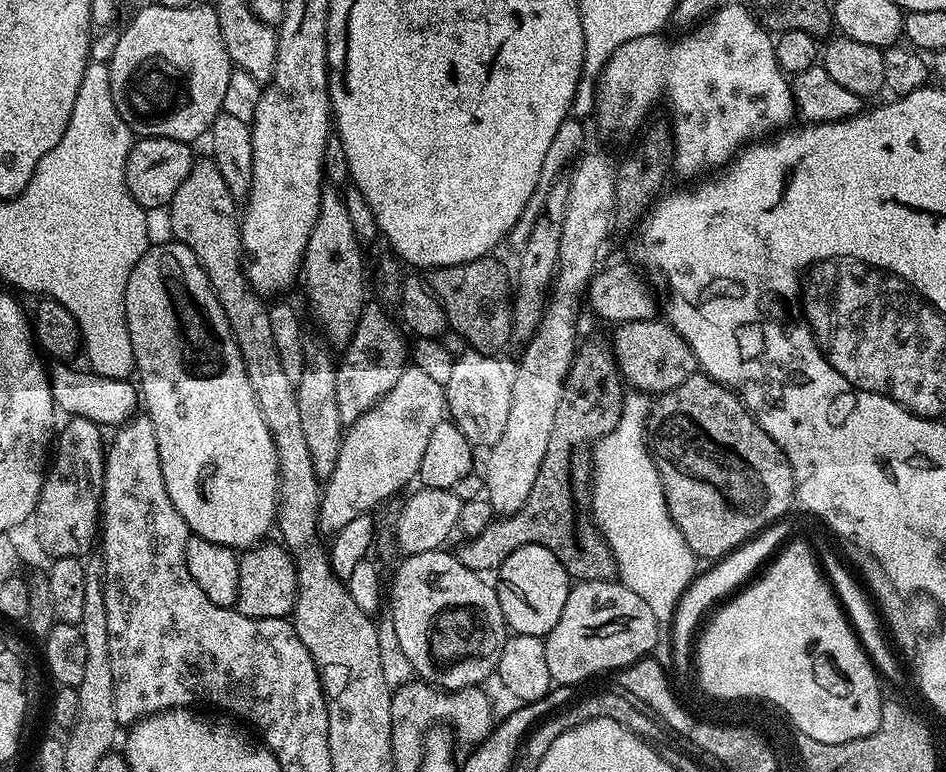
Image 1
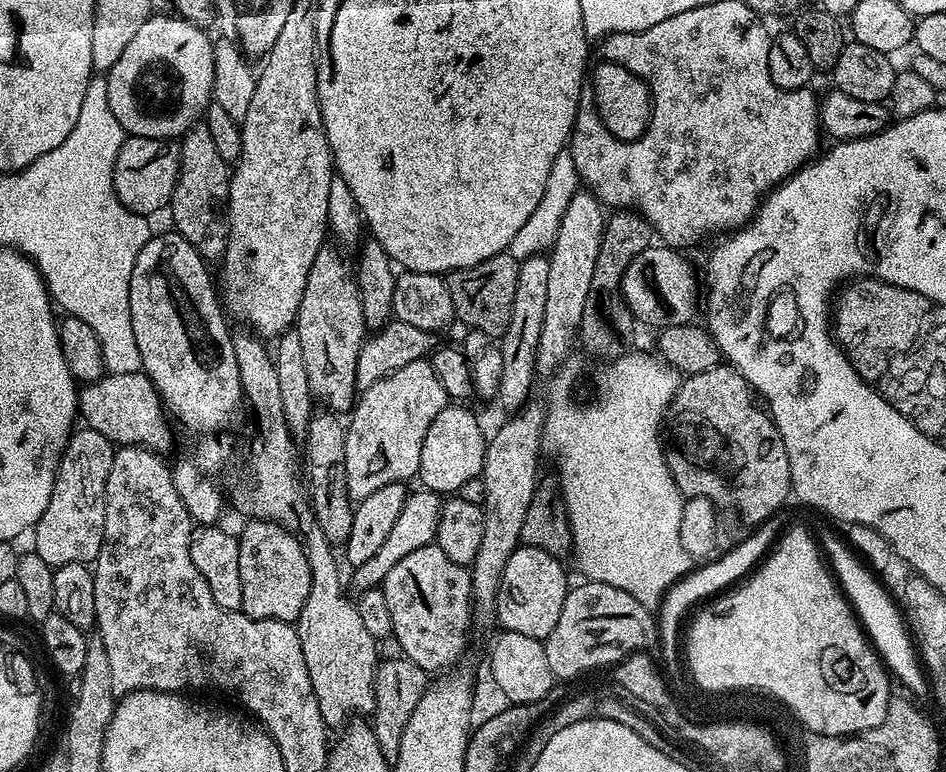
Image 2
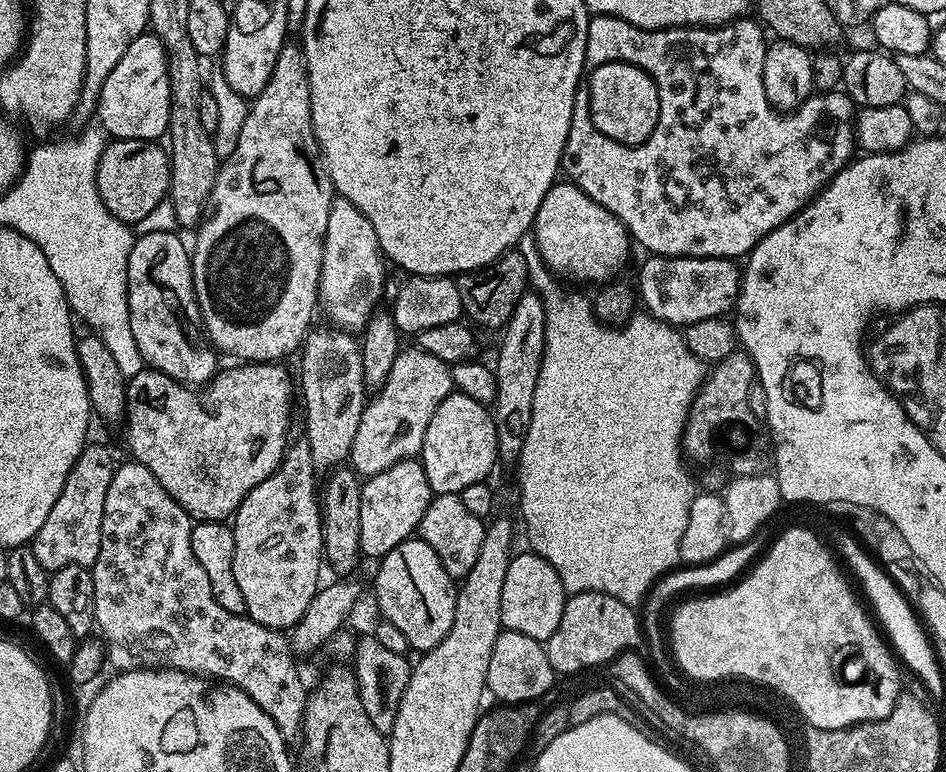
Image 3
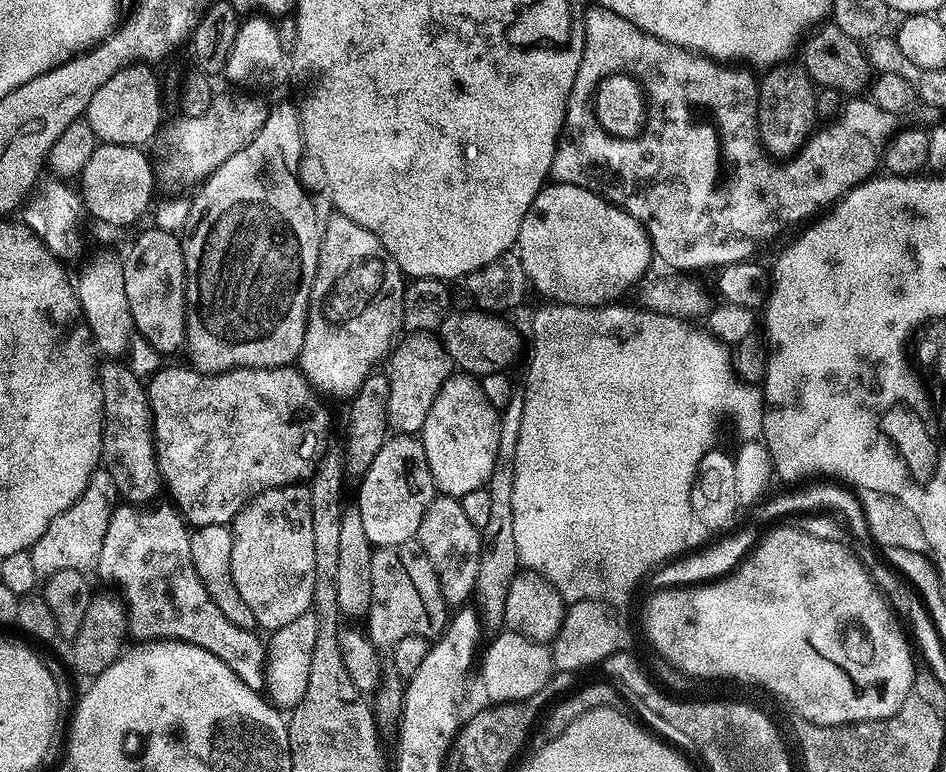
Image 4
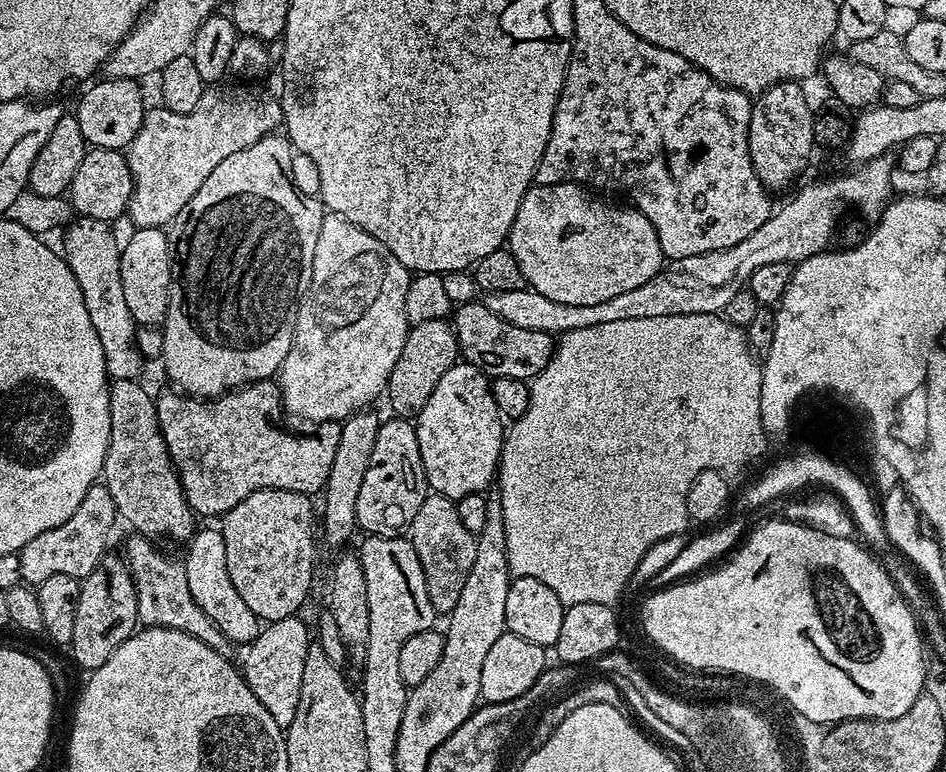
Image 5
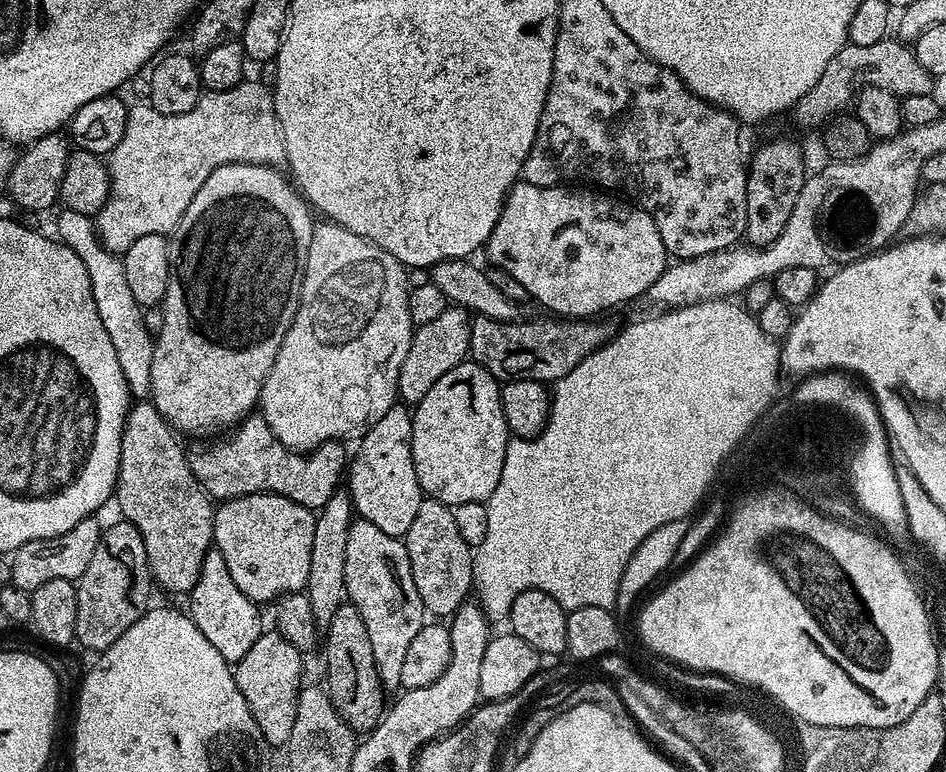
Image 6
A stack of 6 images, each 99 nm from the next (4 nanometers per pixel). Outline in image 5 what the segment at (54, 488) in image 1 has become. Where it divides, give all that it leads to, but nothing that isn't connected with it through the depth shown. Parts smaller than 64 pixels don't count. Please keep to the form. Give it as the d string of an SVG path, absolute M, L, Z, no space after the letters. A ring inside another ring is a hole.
M97 482L86 498L82 498L78 510L74 510L74 514L70 514L62 526L54 526L54 530L46 530L38 534L38 538L30 538L30 542L20 548L18 555L22 562L23 583L39 586L54 574L70 574L75 580L83 580L100 567L100 561L109 551L108 539L115 524L118 524L118 517L114 498L110 498L110 490L103 483Z

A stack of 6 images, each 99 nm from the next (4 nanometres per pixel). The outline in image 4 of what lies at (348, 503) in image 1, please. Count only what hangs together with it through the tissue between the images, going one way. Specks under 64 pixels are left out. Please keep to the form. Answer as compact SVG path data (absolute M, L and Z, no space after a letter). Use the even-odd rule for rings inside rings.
M408 332L405 337L404 341L401 339L393 347L386 360L388 427L396 434L416 434L426 422L426 414L430 414L430 406L434 406L438 390L442 390L448 377L453 375L454 365L440 345L439 335L432 332Z

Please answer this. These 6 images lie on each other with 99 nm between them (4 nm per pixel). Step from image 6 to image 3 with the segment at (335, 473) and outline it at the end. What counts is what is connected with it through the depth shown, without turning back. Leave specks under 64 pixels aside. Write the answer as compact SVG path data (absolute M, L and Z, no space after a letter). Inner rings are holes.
M244 362L236 366L240 368L228 368L225 372L224 369L217 371L207 384L197 388L179 384L174 378L155 370L139 372L127 381L126 419L123 424L125 423L124 440L128 443L129 450L132 451L131 459L144 464L150 470L150 474L154 474L154 478L158 478L158 482L162 482L166 494L170 494L170 498L178 501L188 511L188 515L192 517L193 521L227 521L235 513L236 507L244 501L246 494L250 494L250 490L254 490L254 486L258 486L258 482L266 482L266 478L270 478L270 474L274 474L274 470L278 470L278 466L283 462L284 451L287 450L290 443L288 427L292 424L292 386L294 390L293 373L291 376L283 368L284 366L280 362Z

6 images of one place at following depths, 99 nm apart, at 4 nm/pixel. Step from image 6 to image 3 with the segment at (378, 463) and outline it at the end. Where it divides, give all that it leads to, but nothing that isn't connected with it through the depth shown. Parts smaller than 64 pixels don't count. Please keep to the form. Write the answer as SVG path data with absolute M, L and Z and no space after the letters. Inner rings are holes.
M419 459L399 460L386 470L367 477L361 483L362 490L362 534L360 550L365 557L379 558L394 546L409 539L419 529L422 516L433 500L430 482L426 482L426 470Z

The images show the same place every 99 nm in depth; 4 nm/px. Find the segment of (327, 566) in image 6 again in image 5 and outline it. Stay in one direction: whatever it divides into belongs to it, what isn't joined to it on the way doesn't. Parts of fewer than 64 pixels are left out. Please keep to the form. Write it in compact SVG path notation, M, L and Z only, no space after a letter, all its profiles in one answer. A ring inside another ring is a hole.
M372 410L355 412L340 424L340 437L338 450L334 450L334 463L330 465L330 478L326 478L322 499L324 499L324 516L322 512L322 540L330 547L340 550L352 536L352 531L357 531L356 507L358 506L358 490L362 490L362 478L366 478L366 466L370 466L370 453L374 451L374 438L378 438L378 430L382 423L381 417L376 417Z

